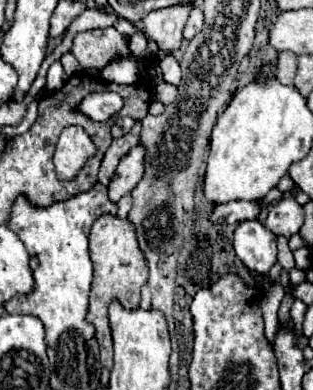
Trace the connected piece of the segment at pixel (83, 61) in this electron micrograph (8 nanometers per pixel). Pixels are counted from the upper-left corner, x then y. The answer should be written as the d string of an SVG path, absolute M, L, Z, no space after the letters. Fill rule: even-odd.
M105 28L105 30L79 32L73 38L71 52L83 70L93 70L93 68L101 70L115 56L127 54L129 46L123 34L119 34L115 28Z

